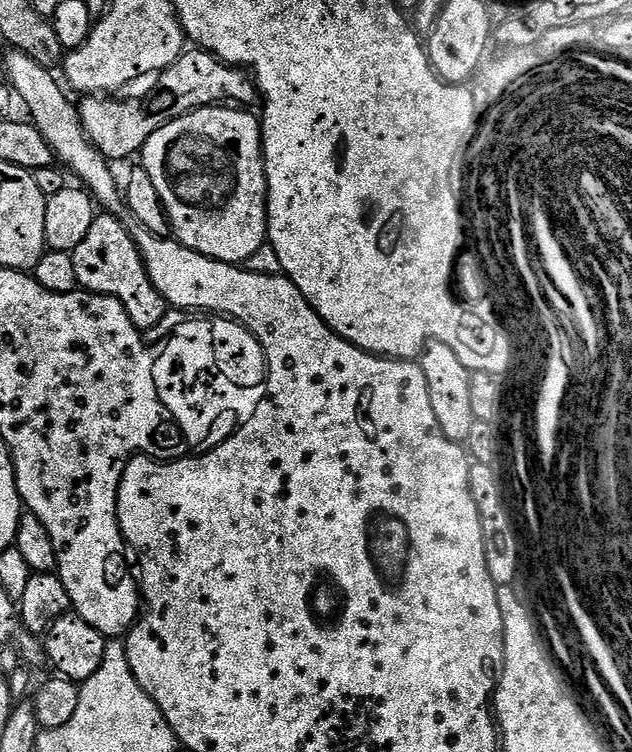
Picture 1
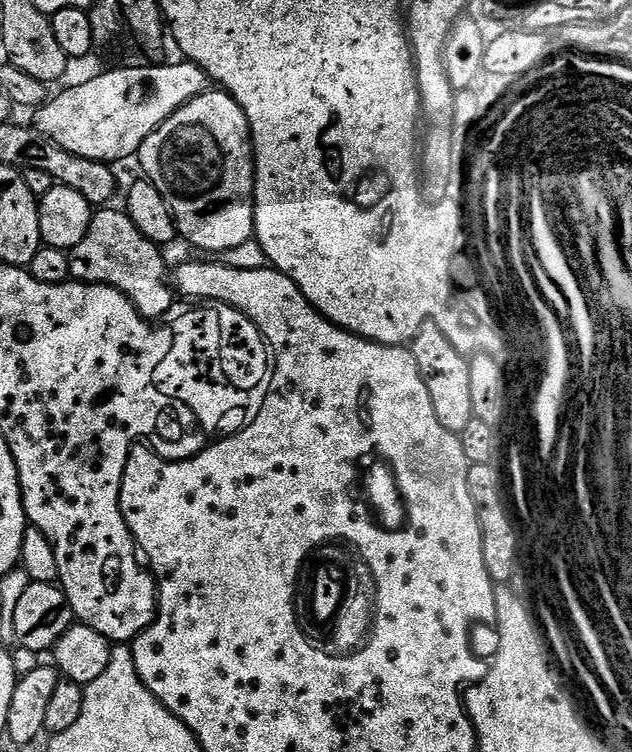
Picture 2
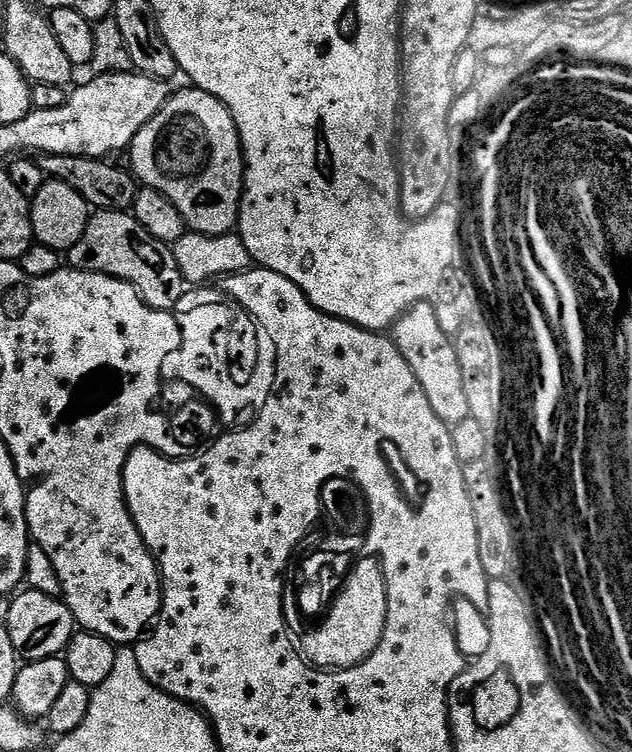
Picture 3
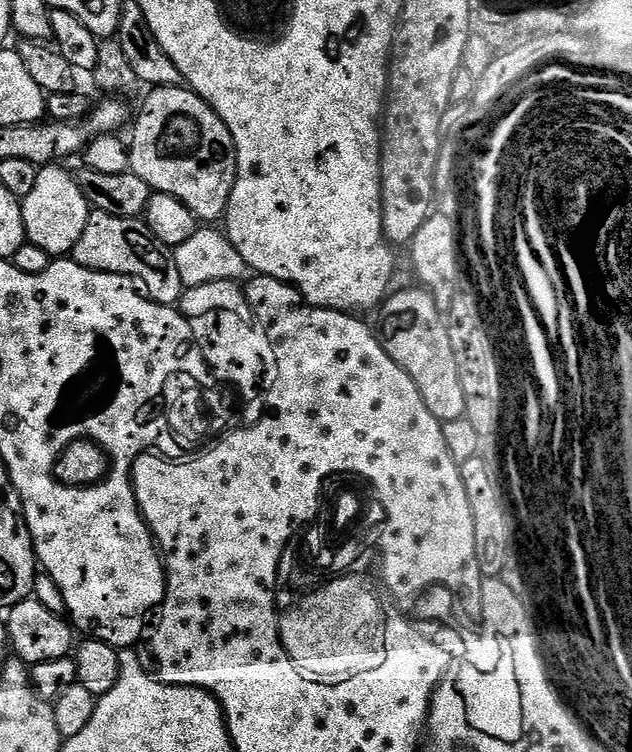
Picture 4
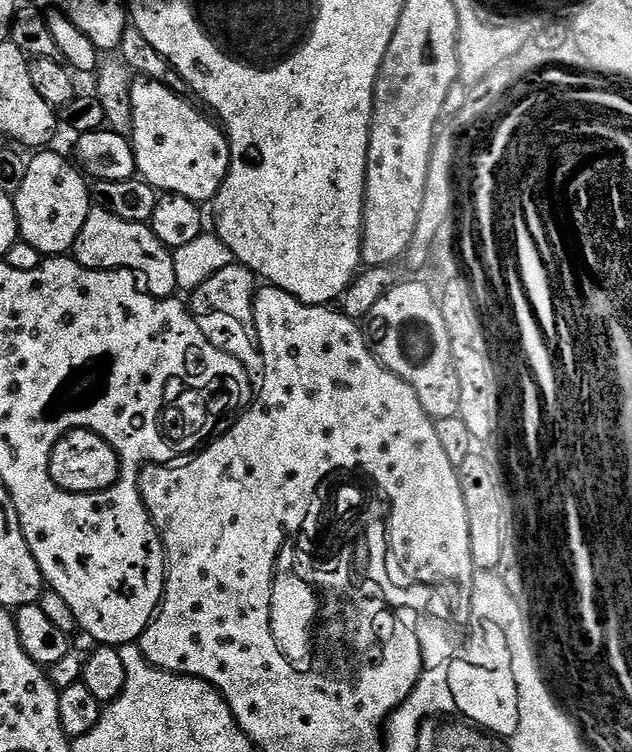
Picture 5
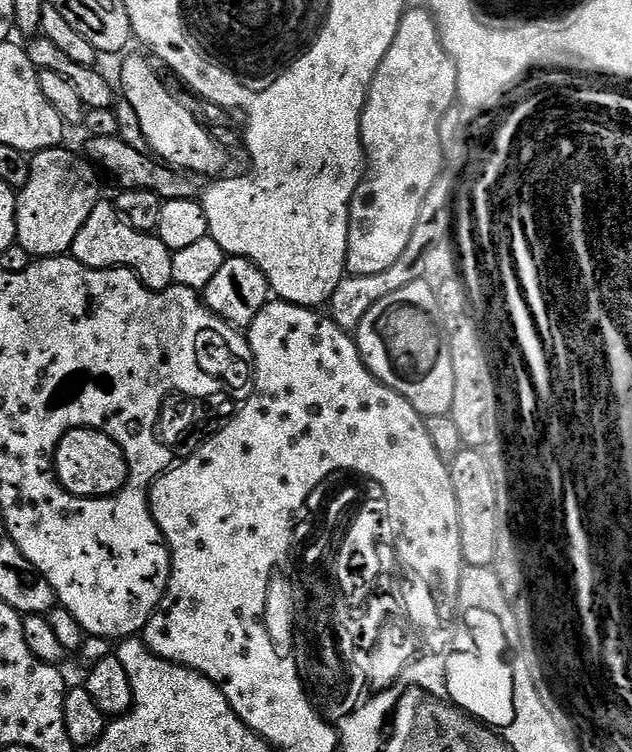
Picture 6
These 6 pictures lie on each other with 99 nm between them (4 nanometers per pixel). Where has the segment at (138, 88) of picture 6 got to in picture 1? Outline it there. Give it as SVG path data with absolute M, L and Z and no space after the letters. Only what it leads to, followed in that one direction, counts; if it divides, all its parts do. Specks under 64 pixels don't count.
M213 106L210 108L199 108L193 112L187 112L182 118L171 120L166 126L154 130L142 149L142 167L146 174L150 174L154 187L158 190L158 198L162 198L164 209L168 215L170 232L181 244L190 250L202 254L206 258L214 258L218 262L235 264L237 266L247 265L248 259L266 243L268 238L268 183L266 182L266 170L264 169L264 143L260 137L260 120L252 117L248 110L241 110L236 106Z

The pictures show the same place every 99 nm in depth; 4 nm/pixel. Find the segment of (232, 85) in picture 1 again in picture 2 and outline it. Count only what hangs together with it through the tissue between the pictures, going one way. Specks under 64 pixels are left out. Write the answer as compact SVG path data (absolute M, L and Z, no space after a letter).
M152 62L149 68L112 68L81 84L72 84L53 95L47 104L35 109L34 127L62 150L82 158L101 160L109 166L115 160L128 160L139 153L142 142L186 102L209 91L208 76L197 64Z

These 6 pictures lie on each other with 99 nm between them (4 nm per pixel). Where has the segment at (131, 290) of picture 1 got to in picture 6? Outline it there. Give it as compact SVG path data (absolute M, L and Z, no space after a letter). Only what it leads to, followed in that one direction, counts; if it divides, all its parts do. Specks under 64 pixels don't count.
M107 202L94 206L90 218L86 218L86 226L78 230L78 238L74 238L70 249L72 259L91 268L129 268L152 292L172 287L172 253L159 236L131 228Z

